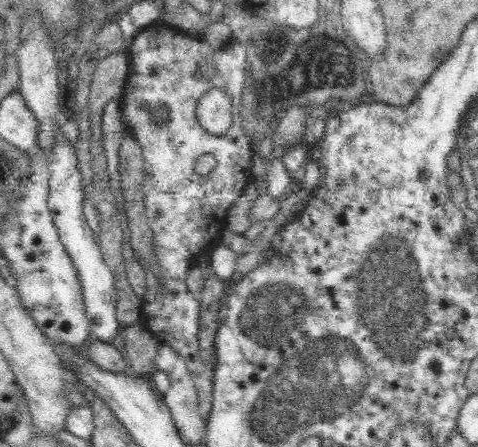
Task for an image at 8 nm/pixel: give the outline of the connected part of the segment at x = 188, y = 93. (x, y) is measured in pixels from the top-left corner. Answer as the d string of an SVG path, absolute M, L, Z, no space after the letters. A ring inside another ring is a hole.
M164 17L161 19L154 20L153 22L150 22L148 25L145 25L142 28L139 28L139 30L134 34L133 40L131 40L130 45L128 46L127 51L126 51L127 54L129 55L129 62L130 62L129 70L133 71L133 76L128 76L127 82L124 85L124 87L122 88L122 92L121 92L119 98L117 98L119 122L120 122L121 128L122 128L122 132L125 135L132 135L141 143L141 145L143 145L143 147L145 147L145 168L144 168L145 183L143 184L144 197L145 197L145 208L146 208L146 213L147 213L147 220L149 221L149 225L151 225L151 230L153 231L153 235L155 235L155 243L156 243L158 258L159 258L159 261L161 264L160 274L158 275L157 278L154 278L153 276L151 276L149 274L149 271L147 271L147 265L143 265L144 268L146 268L146 272L148 272L148 282L149 282L148 294L145 297L143 297L144 321L146 322L148 328L152 331L152 334L158 338L159 342L167 344L168 347L171 348L171 350L174 350L185 361L186 367L188 368L188 373L189 373L190 379L194 381L195 393L198 394L198 406L199 406L198 412L203 412L202 416L207 416L207 412L211 412L211 392L213 392L213 389L215 389L215 379L213 378L213 375L209 373L208 370L205 370L205 366L203 364L203 357L201 357L199 354L199 348L200 348L200 344L201 344L202 308L201 308L201 300L199 300L198 292L195 292L195 291L189 289L189 272L191 272L191 270L194 268L194 266L198 262L203 260L203 258L212 254L223 242L223 236L224 236L225 230L227 228L227 210L229 210L229 208L231 208L231 205L235 204L235 202L237 202L237 200L239 200L239 198L241 198L241 196L243 196L243 194L245 194L245 190L247 190L247 186L249 186L251 180L254 177L254 174L252 171L253 154L252 154L252 150L250 149L250 146L248 143L248 138L242 133L242 130L240 127L240 116L239 116L240 98L241 98L241 91L243 88L243 60L245 60L245 58L246 58L245 50L243 50L243 45L241 45L236 38L232 38L231 36L227 37L226 40L222 42L221 48L217 51L217 58L219 58L219 67L220 67L219 76L217 76L217 78L213 78L213 80L205 81L204 84L200 84L197 82L197 80L192 80L191 70L193 70L193 68L195 68L195 66L197 66L197 62L199 62L199 58L201 58L201 56L203 56L203 52L209 52L209 50L211 50L211 47L209 48L209 46L207 46L207 42L208 42L208 40L207 40L207 37L205 36L205 34L201 34L201 35L198 34L197 36L191 36L191 33L186 33L185 31L177 32L177 34L173 34L173 36L169 37L169 21L165 20ZM211 90L218 90L221 94L224 94L224 96L226 96L226 99L228 100L228 103L230 106L230 111L232 112L232 119L231 119L229 128L222 135L219 135L219 136L215 135L215 133L210 133L209 131L207 131L207 129L205 127L203 127L202 121L199 120L199 113L198 113L199 104L201 104L201 100L203 100L203 96L207 96L207 94L209 94L209 92L211 92ZM175 92L177 92L177 110L175 110L175 108L173 108L173 110L171 110L171 116L169 116L169 121L164 123L163 128L157 127L153 123L153 121L151 121L151 119L149 119L149 112L151 112L151 110L153 110L153 108L157 108L157 106L161 106L161 104L163 104L163 102L167 102L167 96L175 96ZM203 156L213 156L213 160L215 160L215 166L213 166L213 168L211 168L211 170L209 170L209 172L207 172L207 174L201 174L201 172L199 172L199 170L197 170L197 164L199 164L199 160L201 160L201 158L203 158Z

